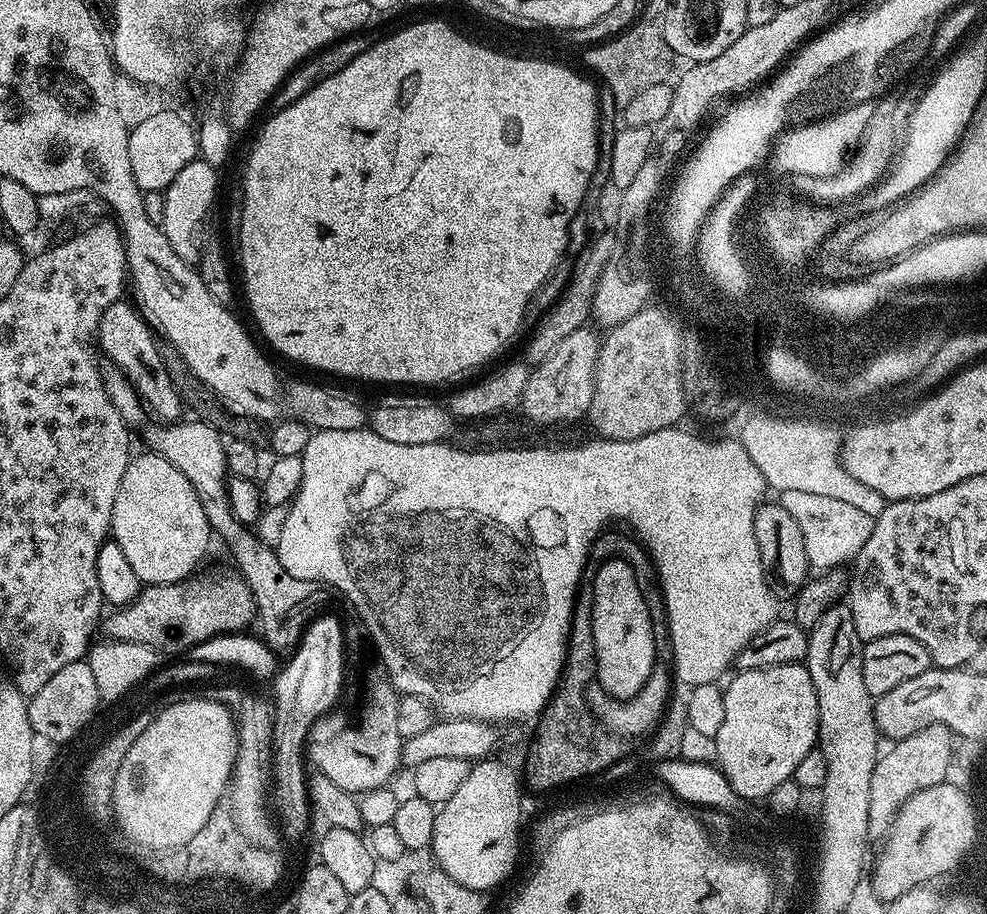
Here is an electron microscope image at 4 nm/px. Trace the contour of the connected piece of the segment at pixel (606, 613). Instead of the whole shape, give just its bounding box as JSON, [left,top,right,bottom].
[592,559,658,701]

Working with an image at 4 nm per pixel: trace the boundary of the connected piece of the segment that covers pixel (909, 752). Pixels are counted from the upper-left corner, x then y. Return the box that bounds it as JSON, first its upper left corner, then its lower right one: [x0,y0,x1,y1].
[868,724,952,833]

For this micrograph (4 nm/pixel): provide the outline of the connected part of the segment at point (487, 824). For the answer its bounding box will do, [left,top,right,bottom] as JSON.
[430,758,522,893]

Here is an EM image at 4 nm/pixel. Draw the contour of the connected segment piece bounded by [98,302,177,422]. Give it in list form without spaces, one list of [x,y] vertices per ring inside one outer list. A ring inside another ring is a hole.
[[[124,303],[112,304],[102,314],[98,333],[101,348],[99,351],[101,353],[104,351],[112,359],[111,363],[124,373],[124,379],[136,389],[147,403],[149,400],[154,407],[160,408],[161,414],[168,419],[165,421],[175,421],[177,419],[177,401],[174,399],[174,385],[170,379],[169,369],[166,364],[164,368],[163,362],[160,361],[160,352],[156,349],[157,337],[139,311],[131,303],[128,303],[129,305]]]

